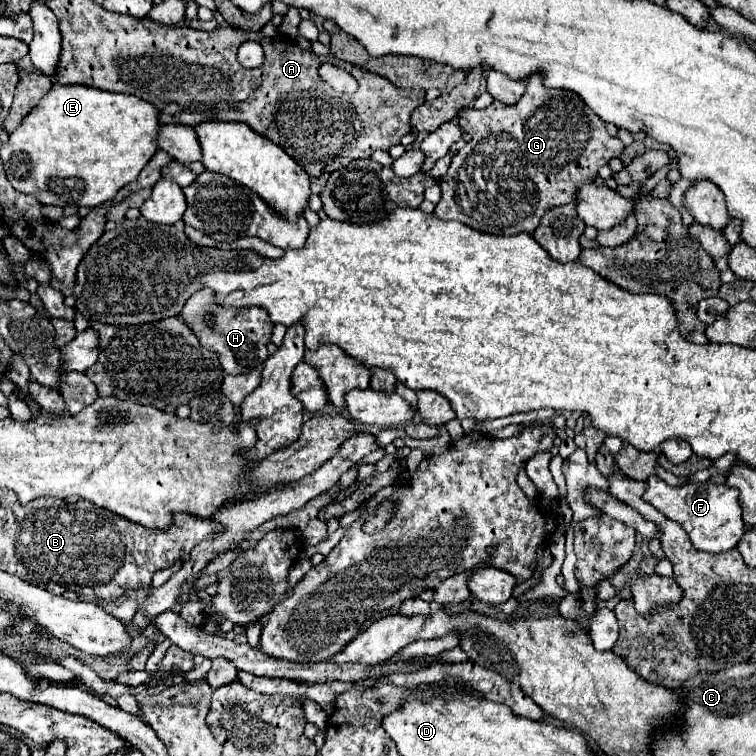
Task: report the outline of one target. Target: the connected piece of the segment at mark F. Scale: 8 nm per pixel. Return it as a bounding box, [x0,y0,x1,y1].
[644,474,744,554]

